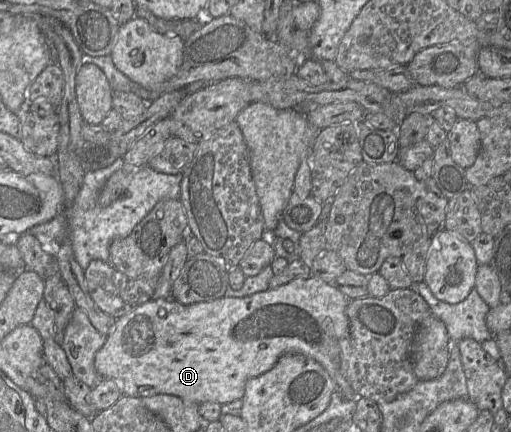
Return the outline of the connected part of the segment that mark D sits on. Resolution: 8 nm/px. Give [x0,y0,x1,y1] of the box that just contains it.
[95,277,357,405]

